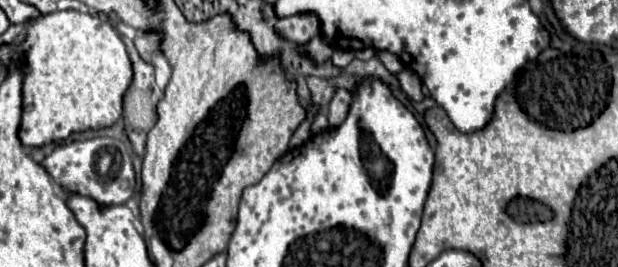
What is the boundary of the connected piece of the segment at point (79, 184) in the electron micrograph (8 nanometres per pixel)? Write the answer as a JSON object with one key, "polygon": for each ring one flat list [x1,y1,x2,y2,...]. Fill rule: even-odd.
{"polygon":[[92,137,84,141,72,141,58,145,50,155,46,155,40,165,50,173,50,177,64,189,64,193,78,193,92,197,98,205,124,205,136,187,136,175,126,143,112,137]]}

